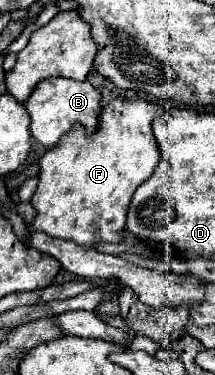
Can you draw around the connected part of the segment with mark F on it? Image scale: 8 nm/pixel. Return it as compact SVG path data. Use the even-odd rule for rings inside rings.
M115 99L103 107L99 133L87 137L83 129L73 129L39 159L39 183L31 197L31 205L35 209L35 219L29 231L41 231L55 239L71 239L83 247L95 247L99 243L121 243L127 221L127 207L135 189L147 181L159 161L157 141L151 131L151 123L157 115L161 115L155 103L147 103L143 99Z

